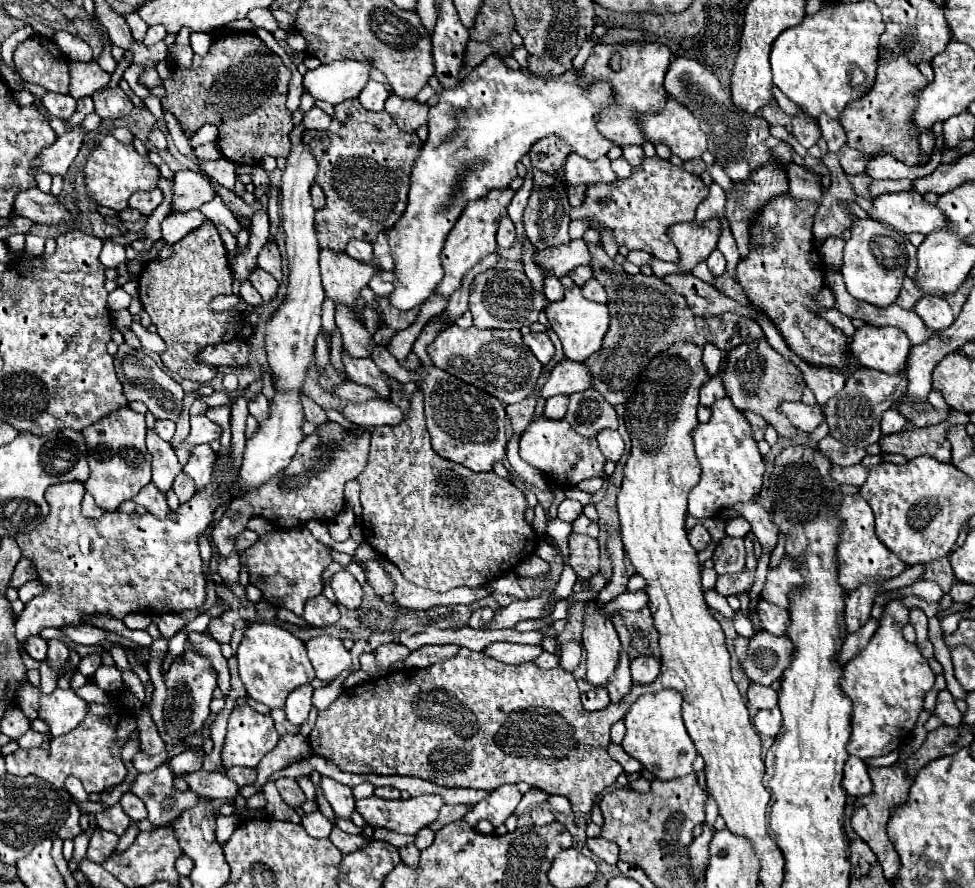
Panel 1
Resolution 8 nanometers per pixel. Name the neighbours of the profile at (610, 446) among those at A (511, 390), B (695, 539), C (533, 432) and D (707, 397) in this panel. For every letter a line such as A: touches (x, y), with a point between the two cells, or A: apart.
A: apart
B: apart
C: touches (600, 450)
D: apart

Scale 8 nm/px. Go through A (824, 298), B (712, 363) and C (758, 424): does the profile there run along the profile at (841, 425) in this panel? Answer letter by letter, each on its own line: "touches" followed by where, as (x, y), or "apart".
A: apart
B: apart
C: apart

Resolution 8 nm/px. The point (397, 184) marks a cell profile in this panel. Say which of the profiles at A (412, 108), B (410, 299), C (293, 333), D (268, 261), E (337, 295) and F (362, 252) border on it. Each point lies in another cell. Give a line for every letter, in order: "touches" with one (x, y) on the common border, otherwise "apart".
A: touches (396, 123)
B: touches (408, 190)
C: touches (314, 159)
D: apart
E: touches (332, 250)
F: touches (356, 239)

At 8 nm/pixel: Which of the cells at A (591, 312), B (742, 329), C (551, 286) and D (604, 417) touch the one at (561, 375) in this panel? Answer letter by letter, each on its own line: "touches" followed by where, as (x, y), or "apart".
A: touches (574, 360)
B: touches (589, 372)
C: apart
D: touches (579, 391)

